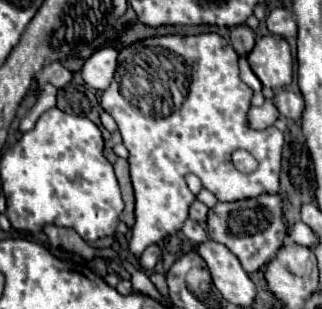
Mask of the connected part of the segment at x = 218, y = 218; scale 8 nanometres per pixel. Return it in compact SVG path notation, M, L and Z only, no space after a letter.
M258 195L252 199L232 201L232 203L216 203L208 211L208 235L210 239L224 243L242 263L248 275L262 271L266 263L276 255L286 237L286 223L282 211L282 195Z

